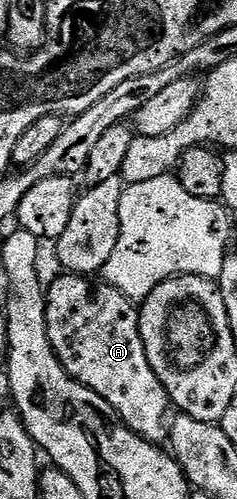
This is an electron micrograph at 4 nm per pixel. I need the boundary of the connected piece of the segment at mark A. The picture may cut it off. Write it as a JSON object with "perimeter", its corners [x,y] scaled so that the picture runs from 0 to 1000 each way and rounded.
{"perimeter":[[[266,549],[194,577],[194,653],[228,709],[245,709],[262,733],[333,770],[464,806],[532,856],[608,882],[688,892],[717,874],[717,804],[700,774],[684,774],[667,749],[650,749],[633,733],[633,717],[616,717],[616,693],[591,667],[591,619],[481,573],[388,565],[367,553]]]}

